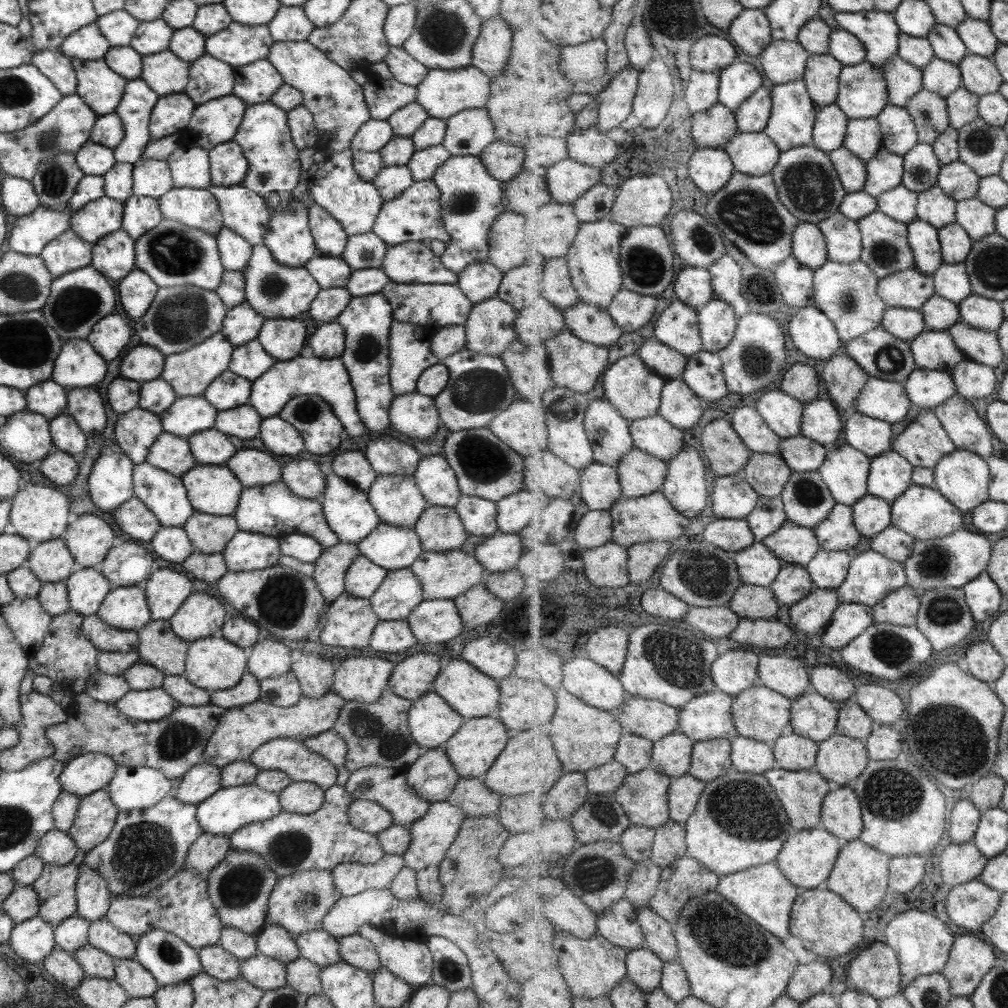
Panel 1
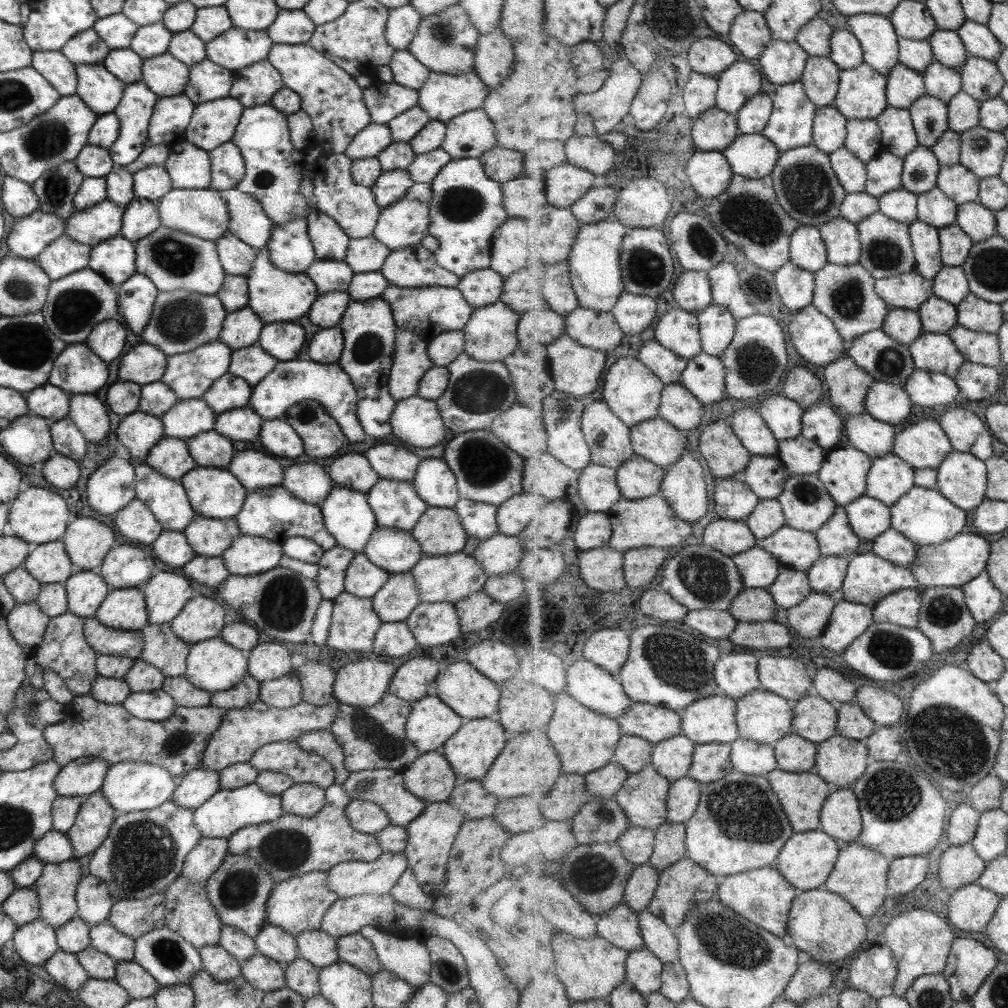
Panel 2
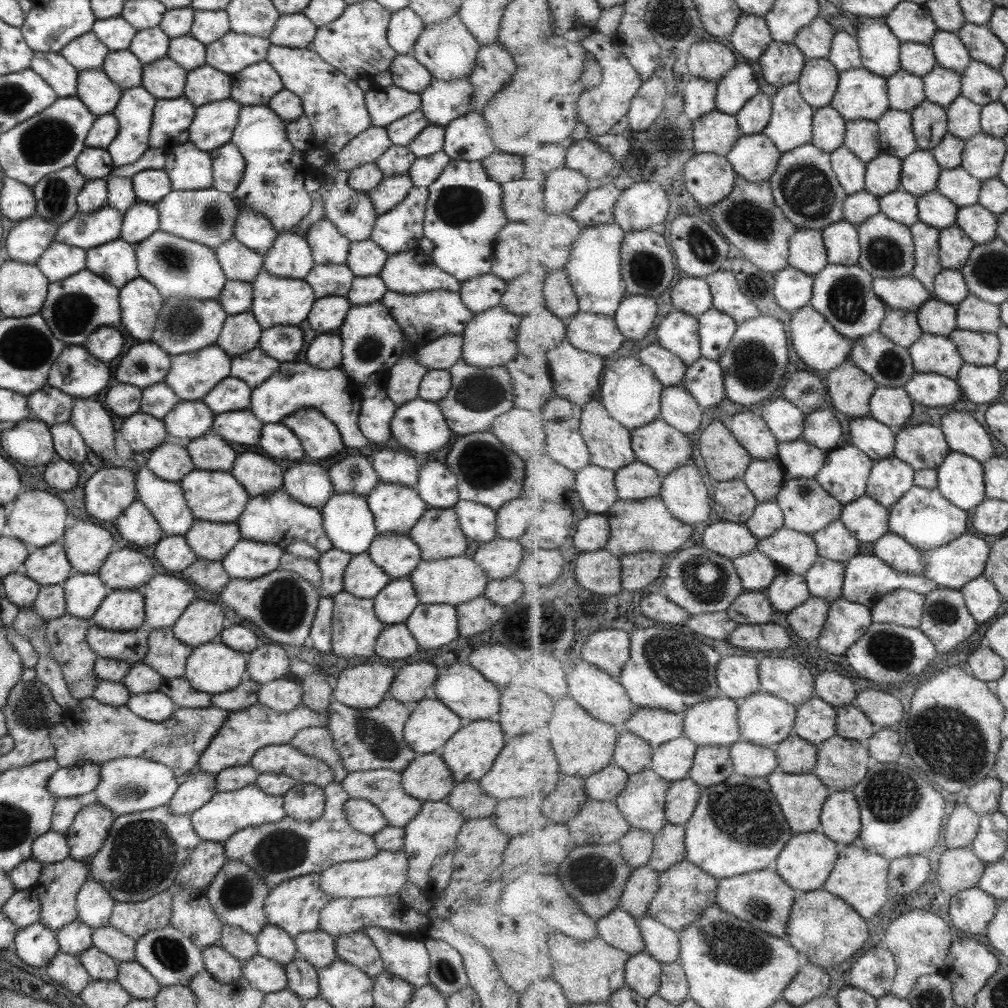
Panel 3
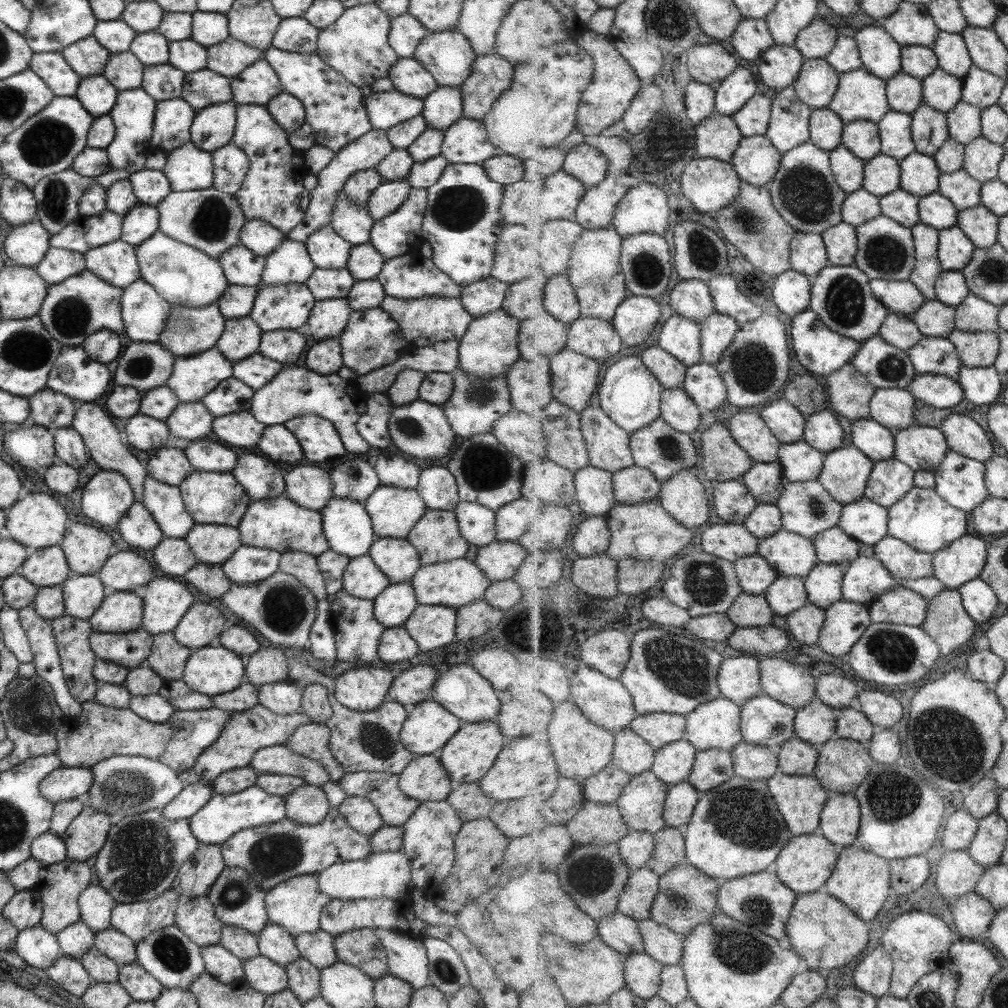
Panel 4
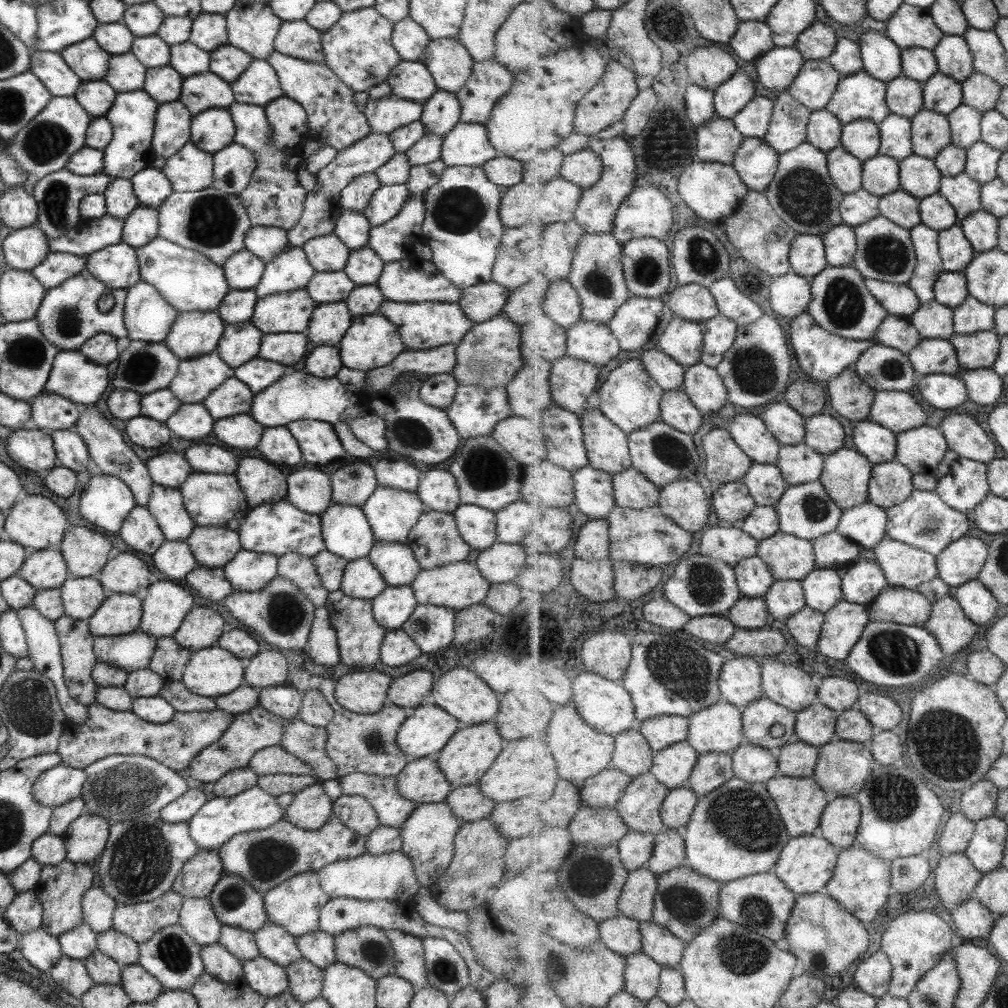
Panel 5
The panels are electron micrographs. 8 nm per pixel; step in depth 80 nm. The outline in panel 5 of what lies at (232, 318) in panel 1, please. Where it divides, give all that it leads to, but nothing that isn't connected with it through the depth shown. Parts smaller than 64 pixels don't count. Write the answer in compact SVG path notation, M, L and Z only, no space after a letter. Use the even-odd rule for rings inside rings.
M251 322L239 325L224 325L216 346L219 358L229 368L237 368L249 359L256 358L262 332L251 325Z

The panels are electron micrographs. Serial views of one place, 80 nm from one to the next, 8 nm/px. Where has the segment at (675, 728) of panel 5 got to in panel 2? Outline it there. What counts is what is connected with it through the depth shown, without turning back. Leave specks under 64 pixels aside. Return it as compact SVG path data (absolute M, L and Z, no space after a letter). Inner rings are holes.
M634 702L617 720L624 733L646 738L654 744L683 734L682 712L661 704Z

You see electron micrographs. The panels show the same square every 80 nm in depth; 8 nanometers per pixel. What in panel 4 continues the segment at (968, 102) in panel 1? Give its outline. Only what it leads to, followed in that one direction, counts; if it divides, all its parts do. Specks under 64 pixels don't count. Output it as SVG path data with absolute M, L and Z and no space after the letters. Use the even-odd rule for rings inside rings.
M963 100L948 113L948 125L951 137L969 144L982 136L982 114L980 107L973 106Z

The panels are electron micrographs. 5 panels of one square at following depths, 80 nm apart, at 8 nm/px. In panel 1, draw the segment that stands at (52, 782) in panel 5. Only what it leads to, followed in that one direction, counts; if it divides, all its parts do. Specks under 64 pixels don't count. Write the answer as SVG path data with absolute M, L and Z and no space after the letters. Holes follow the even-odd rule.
M85 753L71 758L58 776L61 790L85 797L99 789L105 789L117 764L101 753Z

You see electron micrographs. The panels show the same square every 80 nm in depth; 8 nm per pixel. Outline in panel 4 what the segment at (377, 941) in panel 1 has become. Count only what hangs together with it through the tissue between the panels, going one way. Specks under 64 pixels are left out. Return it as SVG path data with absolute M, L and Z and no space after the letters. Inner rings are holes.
M373 929L386 952L387 974L408 982L413 990L429 985L426 950L422 941L396 933L396 930Z

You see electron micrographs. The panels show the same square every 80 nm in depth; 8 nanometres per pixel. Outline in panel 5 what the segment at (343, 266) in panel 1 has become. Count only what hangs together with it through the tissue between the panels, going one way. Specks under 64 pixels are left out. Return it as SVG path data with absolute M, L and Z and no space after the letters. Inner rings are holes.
M339 270L337 272L314 272L305 289L309 298L319 305L326 302L344 301L353 288L355 288L353 282L345 276L342 270Z

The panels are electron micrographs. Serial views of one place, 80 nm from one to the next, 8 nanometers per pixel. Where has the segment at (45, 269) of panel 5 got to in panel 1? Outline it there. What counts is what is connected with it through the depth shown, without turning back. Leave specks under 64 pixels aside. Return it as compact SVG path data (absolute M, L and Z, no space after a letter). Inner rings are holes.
M71 229L49 241L40 252L41 260L51 278L90 264L92 245L81 240Z

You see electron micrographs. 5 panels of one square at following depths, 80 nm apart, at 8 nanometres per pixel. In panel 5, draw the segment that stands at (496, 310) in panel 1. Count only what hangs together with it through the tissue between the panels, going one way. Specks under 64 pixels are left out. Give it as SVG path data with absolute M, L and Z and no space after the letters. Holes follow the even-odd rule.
M501 313L486 319L485 322L472 323L469 332L454 348L455 364L451 375L456 383L481 388L504 387L523 364L519 332L517 325Z

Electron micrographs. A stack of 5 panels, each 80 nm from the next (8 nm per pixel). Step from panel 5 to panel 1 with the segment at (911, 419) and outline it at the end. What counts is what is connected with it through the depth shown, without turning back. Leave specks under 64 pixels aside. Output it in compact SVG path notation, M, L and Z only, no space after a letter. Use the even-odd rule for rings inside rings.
M871 377L861 391L856 406L857 410L871 418L895 424L909 414L911 402L904 383Z

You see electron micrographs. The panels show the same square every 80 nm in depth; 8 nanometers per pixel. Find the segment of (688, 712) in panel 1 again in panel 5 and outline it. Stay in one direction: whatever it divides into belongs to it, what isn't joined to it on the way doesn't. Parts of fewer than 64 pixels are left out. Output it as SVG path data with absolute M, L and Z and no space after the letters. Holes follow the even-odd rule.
M724 700L690 717L688 741L701 755L709 752L732 753L747 742L744 711Z

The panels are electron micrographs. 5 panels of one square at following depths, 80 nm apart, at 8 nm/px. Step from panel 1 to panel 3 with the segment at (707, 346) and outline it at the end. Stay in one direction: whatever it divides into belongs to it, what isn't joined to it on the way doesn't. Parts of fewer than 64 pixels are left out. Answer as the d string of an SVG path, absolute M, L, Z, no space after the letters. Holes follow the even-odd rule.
M713 307L700 316L700 337L702 356L719 360L736 337L736 319Z

